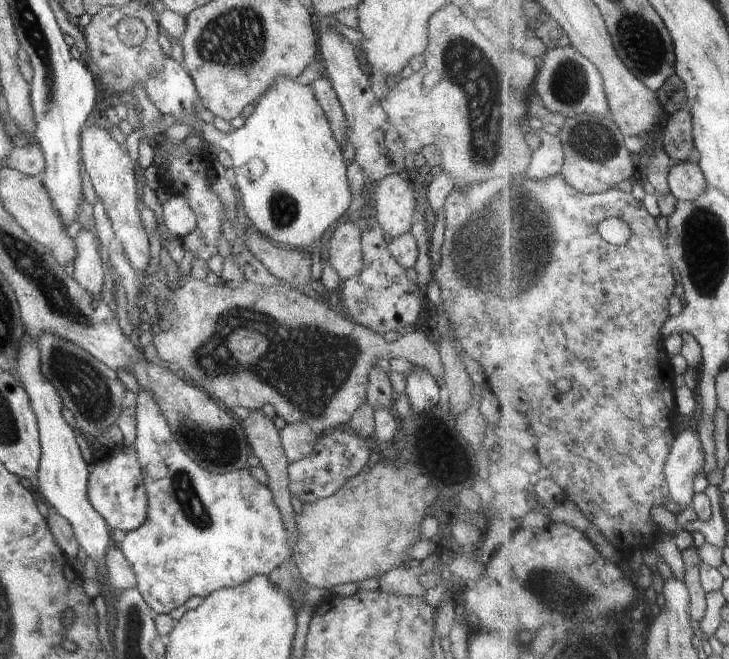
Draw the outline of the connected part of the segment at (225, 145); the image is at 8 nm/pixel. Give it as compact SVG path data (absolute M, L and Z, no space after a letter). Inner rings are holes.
M278 76L257 101L254 112L244 120L244 125L231 133L221 132L212 123L203 121L200 124L203 140L207 145L218 146L232 158L238 201L242 203L252 228L277 246L306 252L306 248L320 243L324 232L348 212L352 202L341 146L334 139L326 116L316 102L312 86L290 80L288 76Z

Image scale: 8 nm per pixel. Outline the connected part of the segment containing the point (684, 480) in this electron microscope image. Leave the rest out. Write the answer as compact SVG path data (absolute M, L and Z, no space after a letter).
M685 429L678 435L672 460L668 460L666 476L670 482L670 498L683 508L694 503L696 480L705 470L706 454L699 430Z

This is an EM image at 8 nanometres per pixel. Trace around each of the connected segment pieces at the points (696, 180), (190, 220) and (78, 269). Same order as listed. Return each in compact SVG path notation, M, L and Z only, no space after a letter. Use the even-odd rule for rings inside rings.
M676 162L669 175L672 193L679 200L698 200L709 182L699 162Z
M172 196L162 208L163 220L168 232L178 239L196 229L196 216L188 208L188 200L184 200L184 196Z
M84 228L72 230L71 235L76 244L73 278L94 300L102 300L106 272L99 255L99 240Z

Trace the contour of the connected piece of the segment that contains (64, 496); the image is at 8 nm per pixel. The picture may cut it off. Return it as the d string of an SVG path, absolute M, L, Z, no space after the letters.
M24 335L22 342L24 342L24 344L20 346L20 352L18 352L14 369L16 374L18 374L18 378L20 378L20 382L22 382L22 386L24 386L23 389L29 396L31 407L36 415L39 426L41 455L37 474L38 488L36 492L40 494L48 505L54 507L60 516L63 516L70 523L78 544L84 548L87 556L94 560L98 568L99 577L101 577L101 575L105 573L105 552L108 547L114 544L111 538L112 532L109 530L104 518L96 512L96 509L90 504L90 500L88 500L89 465L87 465L82 458L82 453L76 441L76 434L74 434L74 431L72 431L72 428L66 423L62 415L63 404L61 403L60 396L56 394L56 389L52 388L52 384L50 384L48 380L42 376L42 372L40 372L40 360L38 360L40 352L38 352L38 344L36 344L38 337L30 338L30 336Z

